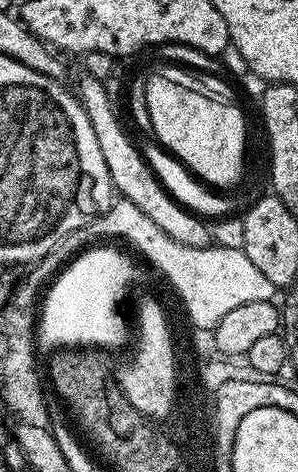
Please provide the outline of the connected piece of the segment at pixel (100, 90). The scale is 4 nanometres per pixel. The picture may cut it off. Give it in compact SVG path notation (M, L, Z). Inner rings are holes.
M88 75L82 78L79 100L91 119L91 127L95 127L95 135L99 139L99 151L103 151L103 159L107 163L107 171L113 180L114 190L124 200L135 203L135 207L139 207L139 211L143 211L143 215L147 215L147 219L151 219L151 223L155 223L159 231L175 239L175 243L183 243L189 247L207 247L214 244L208 224L198 214L178 203L165 190L165 186L149 166L143 153L129 142L128 135L121 130L121 125L117 122L117 113L109 102L109 93L104 89L105 85Z

